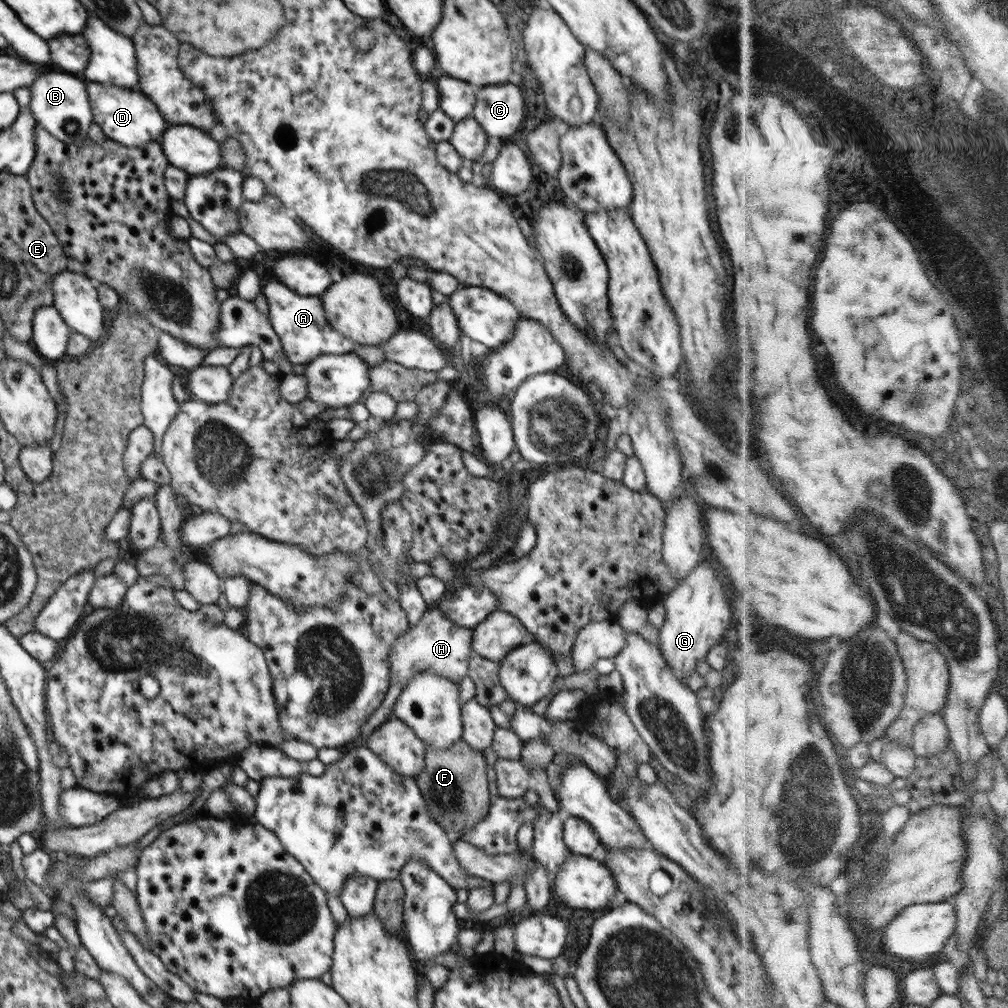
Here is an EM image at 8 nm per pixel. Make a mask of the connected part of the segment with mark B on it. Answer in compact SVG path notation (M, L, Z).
M69 72L40 73L29 86L31 99L28 110L37 124L53 137L62 142L84 145L90 142L88 128L94 123L86 83Z

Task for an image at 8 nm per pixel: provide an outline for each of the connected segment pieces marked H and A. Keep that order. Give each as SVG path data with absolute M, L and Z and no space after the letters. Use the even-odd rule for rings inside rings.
M428 608L420 622L411 626L395 638L389 652L391 678L395 676L400 682L408 684L412 677L423 670L439 674L452 682L460 682L468 672L471 649L472 628L454 624L440 609Z
M274 277L264 286L262 293L268 303L271 326L280 337L284 354L291 364L306 364L323 354L346 354L353 349L355 343L327 322L320 295L298 295Z

